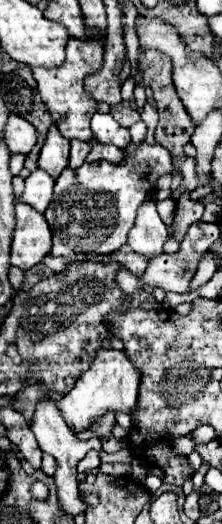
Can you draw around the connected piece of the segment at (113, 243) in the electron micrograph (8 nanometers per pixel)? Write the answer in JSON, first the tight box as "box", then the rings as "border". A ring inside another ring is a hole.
{"box":[45,142,173,260],"border":[[[131,142],[123,150],[123,160],[117,164],[101,160],[101,162],[91,162],[91,164],[85,162],[77,170],[71,170],[71,168],[63,170],[55,182],[53,200],[45,210],[45,218],[53,232],[51,254],[67,256],[71,260],[87,260],[87,258],[91,258],[87,254],[111,254],[111,252],[119,250],[127,242],[127,236],[135,224],[139,206],[155,192],[157,180],[163,174],[169,174],[171,170],[173,170],[173,160],[171,160],[169,152],[165,152],[165,148],[161,144],[147,144],[147,142],[141,142],[141,144]]]}

